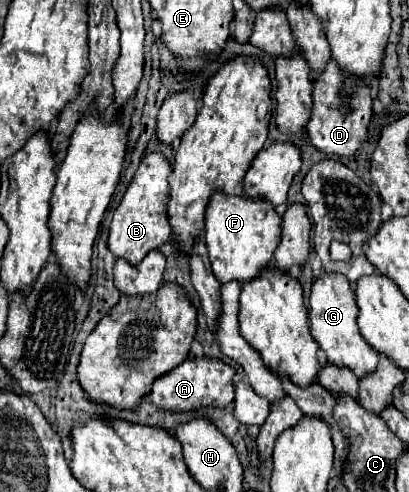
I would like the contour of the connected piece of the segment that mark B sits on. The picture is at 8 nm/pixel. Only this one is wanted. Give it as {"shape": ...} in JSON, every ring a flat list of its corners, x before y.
{"shape":[[148,154,142,158,142,164,138,168,138,172,134,174,130,186,126,188,122,202,118,204,118,208,114,210,112,222,110,222,110,236,108,236,108,248,116,258,124,258,130,264,140,264,142,258,150,252,156,250,160,244,170,240,170,226,168,226,168,214,166,214,166,204,168,204,168,192,170,192,170,184,168,184,168,176,172,172,172,166,168,164,164,154]]}

